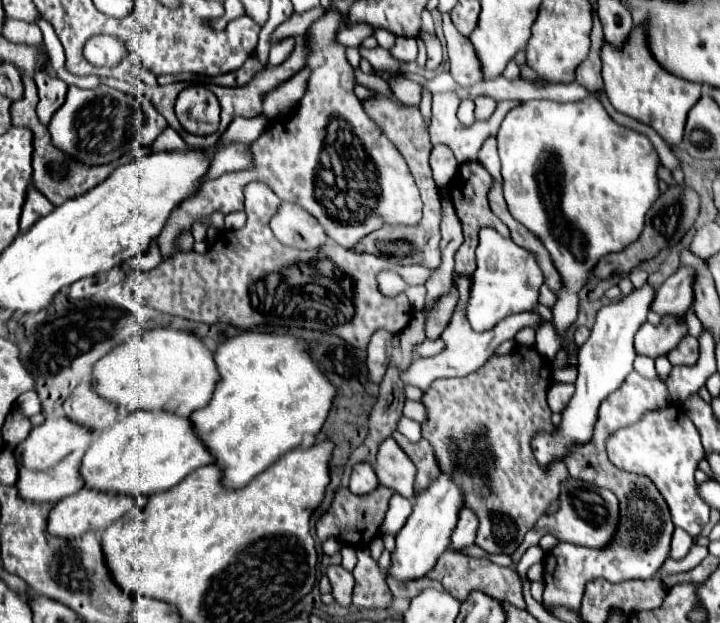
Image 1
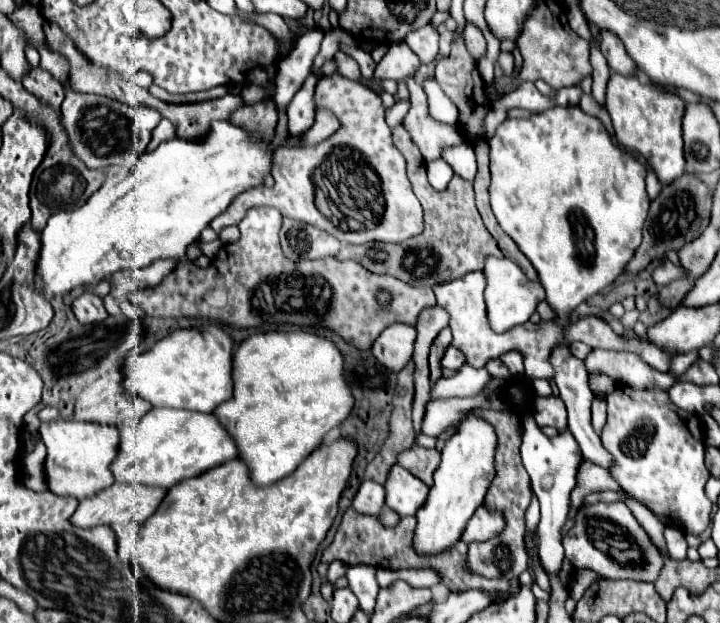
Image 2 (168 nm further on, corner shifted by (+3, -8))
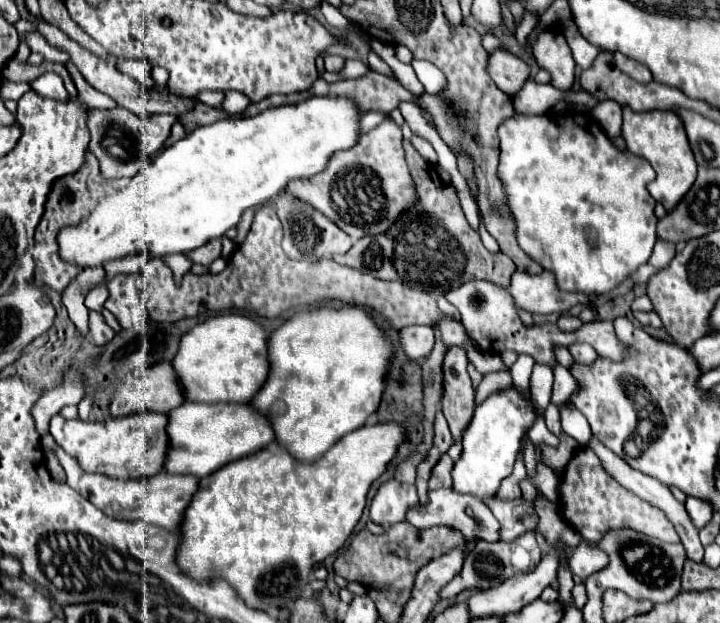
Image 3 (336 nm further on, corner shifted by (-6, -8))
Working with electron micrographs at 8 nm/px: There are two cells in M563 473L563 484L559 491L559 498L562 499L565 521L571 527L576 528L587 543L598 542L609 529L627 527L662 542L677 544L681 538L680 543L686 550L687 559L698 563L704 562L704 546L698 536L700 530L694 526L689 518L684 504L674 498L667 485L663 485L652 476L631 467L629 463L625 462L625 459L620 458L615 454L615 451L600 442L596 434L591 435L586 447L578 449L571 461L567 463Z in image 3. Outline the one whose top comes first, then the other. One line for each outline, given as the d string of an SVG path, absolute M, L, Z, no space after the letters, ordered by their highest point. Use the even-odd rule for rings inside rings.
M596 434L591 435L586 447L587 449L591 449L592 452L599 457L599 461L601 465L603 465L605 471L607 471L607 473L613 477L616 482L619 482L619 484L627 488L627 490L631 490L633 494L636 494L636 496L639 496L642 500L646 500L646 502L654 504L659 507L660 510L665 512L667 518L671 520L671 523L675 525L675 529L677 529L677 535L681 538L680 543L686 550L687 559L698 563L704 562L704 546L701 544L698 536L700 530L694 526L688 516L688 513L686 512L684 504L674 498L667 485L663 485L661 482L658 482L658 480L655 480L655 478L652 478L652 476L644 474L643 472L640 472L640 470L631 467L629 463L625 462L625 459L620 458L620 456L615 454L615 451L607 448L603 442L600 442Z
M580 447L564 468L563 484L559 491L566 523L576 528L587 543L598 542L609 529L627 527L662 542L679 542L677 529L659 507L642 500L621 486L603 468L599 457L587 447Z

